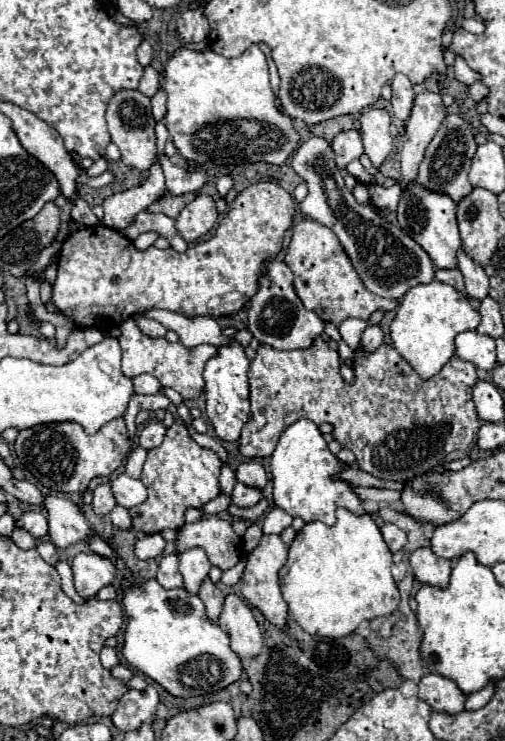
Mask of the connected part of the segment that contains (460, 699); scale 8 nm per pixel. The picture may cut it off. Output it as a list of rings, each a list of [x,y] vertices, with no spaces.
[[[426,674],[418,682],[418,688],[418,698],[428,702],[434,712],[458,714],[464,710],[466,696],[448,678],[442,678],[438,674]]]

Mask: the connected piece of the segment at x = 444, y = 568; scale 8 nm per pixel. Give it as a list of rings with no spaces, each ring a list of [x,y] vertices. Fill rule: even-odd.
[[[418,548],[416,552],[412,552],[410,566],[414,570],[416,580],[422,584],[446,588],[450,582],[452,562],[434,556],[430,548]]]

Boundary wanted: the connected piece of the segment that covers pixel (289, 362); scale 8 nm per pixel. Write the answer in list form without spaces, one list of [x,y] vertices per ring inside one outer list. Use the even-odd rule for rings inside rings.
[[[322,338],[306,350],[280,352],[270,346],[260,346],[256,358],[250,362],[250,418],[240,434],[240,454],[246,458],[272,456],[280,434],[300,418],[312,420],[316,426],[330,422],[334,426],[334,438],[356,454],[358,466],[384,480],[412,480],[418,474],[438,470],[442,464],[468,456],[476,446],[480,420],[472,402],[472,390],[478,382],[476,368],[452,356],[444,368],[430,380],[422,380],[414,368],[394,350],[394,346],[382,344],[376,352],[366,354],[362,348],[354,352],[356,364],[354,384],[346,384],[340,376],[340,356]]]

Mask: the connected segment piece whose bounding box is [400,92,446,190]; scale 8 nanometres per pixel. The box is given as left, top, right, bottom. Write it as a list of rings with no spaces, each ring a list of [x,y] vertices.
[[[422,92],[414,98],[412,114],[404,126],[404,144],[400,152],[400,186],[406,190],[418,174],[418,166],[424,158],[424,150],[434,138],[438,126],[446,116],[446,106],[440,94]]]

